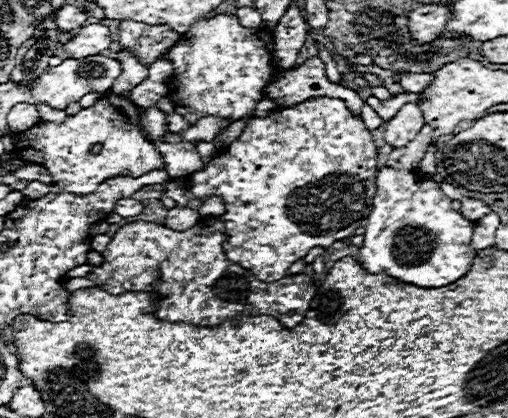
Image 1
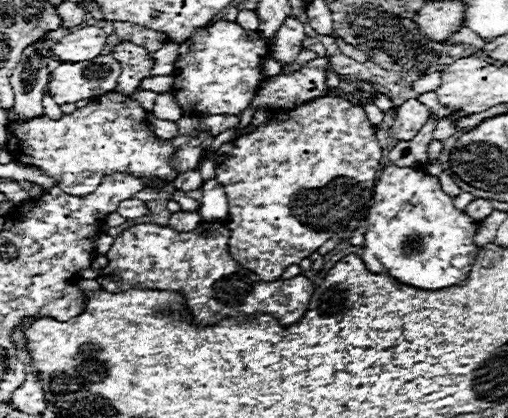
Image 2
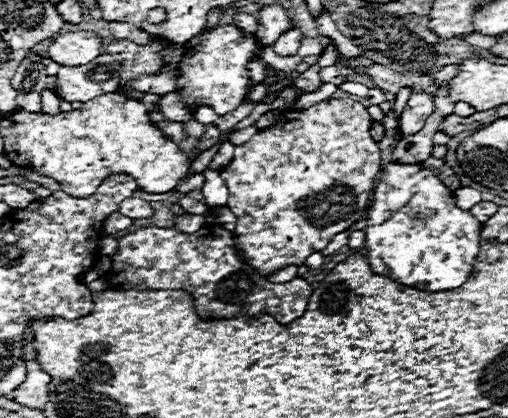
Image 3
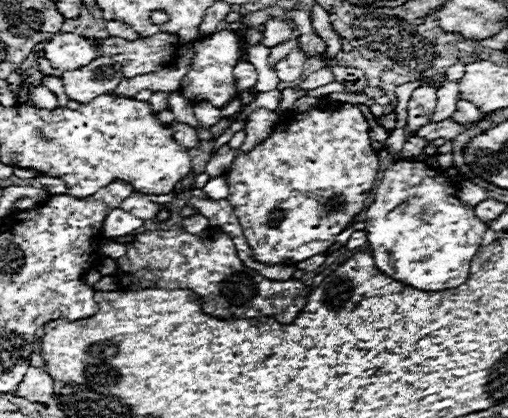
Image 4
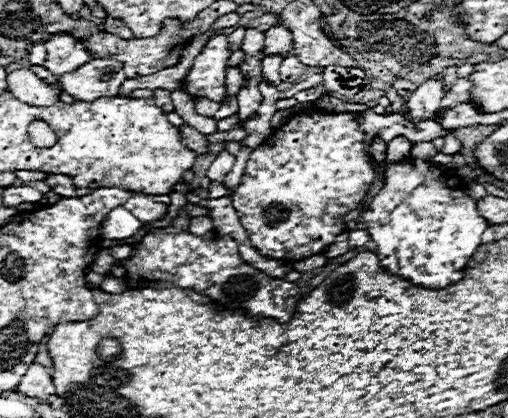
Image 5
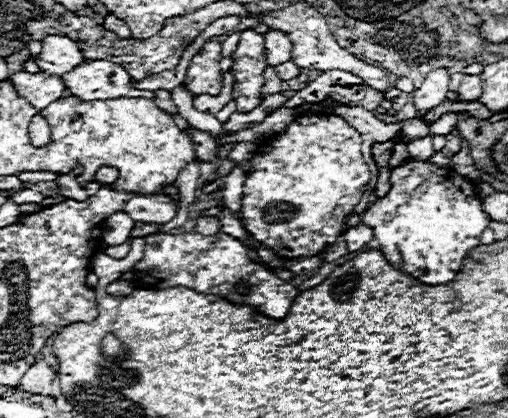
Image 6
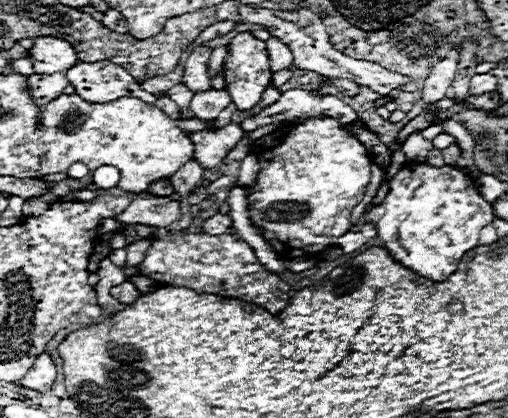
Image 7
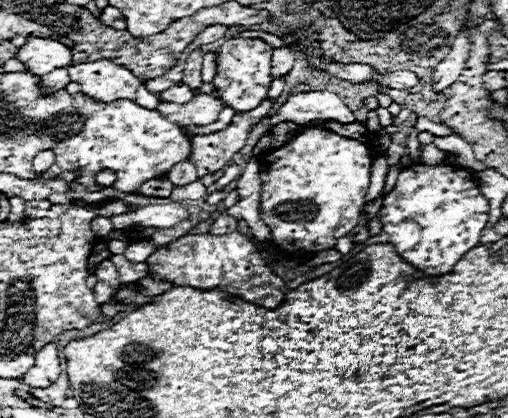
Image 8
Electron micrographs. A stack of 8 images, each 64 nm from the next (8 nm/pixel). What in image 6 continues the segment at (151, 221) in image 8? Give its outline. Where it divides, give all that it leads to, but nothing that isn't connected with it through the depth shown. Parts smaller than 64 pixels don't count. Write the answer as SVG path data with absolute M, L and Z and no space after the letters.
M134 196L126 206L124 212L128 212L136 222L148 222L148 224L166 224L176 216L178 204L176 202L158 202L154 196Z

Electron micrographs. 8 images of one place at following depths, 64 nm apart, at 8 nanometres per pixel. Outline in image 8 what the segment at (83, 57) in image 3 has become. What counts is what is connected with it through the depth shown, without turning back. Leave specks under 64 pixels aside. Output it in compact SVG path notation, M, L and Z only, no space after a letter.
M32 36L16 58L24 62L32 74L44 76L56 68L68 68L72 64L72 50L58 40Z

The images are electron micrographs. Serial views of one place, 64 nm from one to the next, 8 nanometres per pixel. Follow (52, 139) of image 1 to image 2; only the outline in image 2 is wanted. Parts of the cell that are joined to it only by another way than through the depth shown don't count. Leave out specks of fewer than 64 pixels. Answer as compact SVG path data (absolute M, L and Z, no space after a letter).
M108 92L94 98L88 106L74 114L64 114L60 120L46 116L28 122L8 124L6 150L20 164L38 166L62 186L62 192L72 196L92 194L104 176L124 172L136 178L158 176L174 180L176 172L170 166L174 146L168 140L156 140L146 122L146 110L130 96Z

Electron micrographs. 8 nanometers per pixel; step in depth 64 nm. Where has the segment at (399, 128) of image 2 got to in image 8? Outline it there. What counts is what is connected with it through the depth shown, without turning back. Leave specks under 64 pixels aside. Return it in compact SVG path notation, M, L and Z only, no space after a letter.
M466 22L466 32L458 34L452 50L448 52L448 56L434 68L432 72L432 92L434 94L442 94L444 88L448 88L450 84L454 84L458 80L458 76L464 70L464 62L468 58L468 50L470 50L470 34L468 34L470 22Z

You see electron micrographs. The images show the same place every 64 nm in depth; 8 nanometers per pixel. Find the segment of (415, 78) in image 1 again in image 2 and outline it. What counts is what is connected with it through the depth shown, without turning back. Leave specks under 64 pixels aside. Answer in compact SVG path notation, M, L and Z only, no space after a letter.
M434 72L434 74L424 74L420 80L416 80L416 82L412 84L412 88L414 88L414 92L422 94L422 92L432 92L432 90L436 90L438 84L440 84L440 72Z

